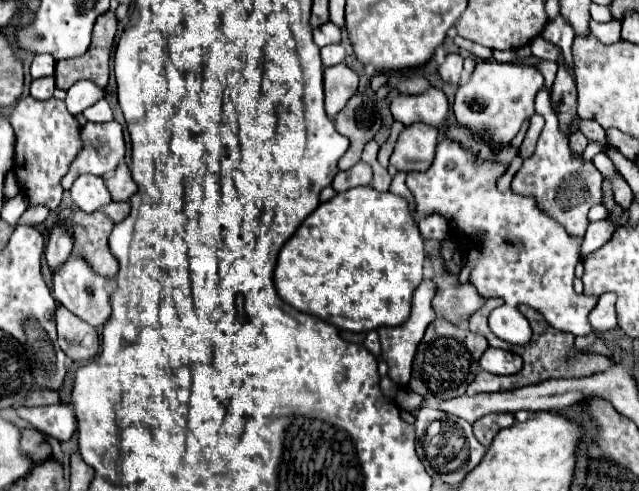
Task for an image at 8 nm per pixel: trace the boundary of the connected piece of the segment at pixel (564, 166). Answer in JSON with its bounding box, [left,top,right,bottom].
[512,88,602,238]

